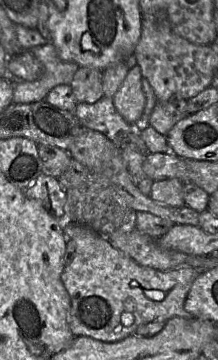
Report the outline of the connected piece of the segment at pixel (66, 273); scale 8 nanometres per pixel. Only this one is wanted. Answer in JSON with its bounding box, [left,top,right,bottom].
[61,224,202,342]

